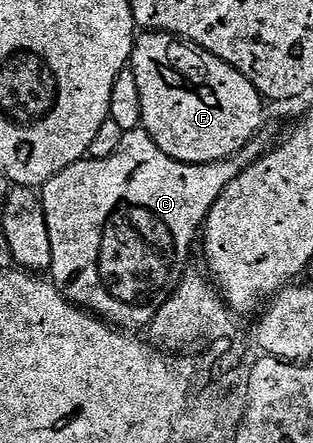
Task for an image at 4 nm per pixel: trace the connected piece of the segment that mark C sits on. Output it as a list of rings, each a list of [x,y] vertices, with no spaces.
[[[142,128],[125,130],[122,136],[122,144],[118,144],[118,152],[114,152],[114,156],[106,156],[105,158],[85,157],[83,160],[74,163],[73,166],[68,166],[62,172],[55,174],[49,182],[44,183],[42,197],[46,208],[46,228],[50,228],[50,252],[52,253],[50,280],[60,290],[60,295],[79,306],[80,309],[96,315],[97,318],[103,318],[105,322],[125,332],[140,332],[143,326],[144,329],[151,327],[154,316],[158,316],[158,308],[162,308],[162,304],[166,304],[168,297],[175,292],[178,284],[184,278],[185,269],[189,265],[188,257],[192,254],[192,245],[195,242],[197,245],[198,235],[208,218],[208,213],[214,208],[218,196],[222,196],[224,189],[247,166],[252,165],[262,155],[268,153],[270,141],[268,142],[266,134],[264,132],[257,134],[238,153],[232,155],[231,158],[224,159],[223,162],[190,164],[166,156],[166,152],[162,152],[162,148],[158,148],[158,144],[154,144],[154,140]]]

